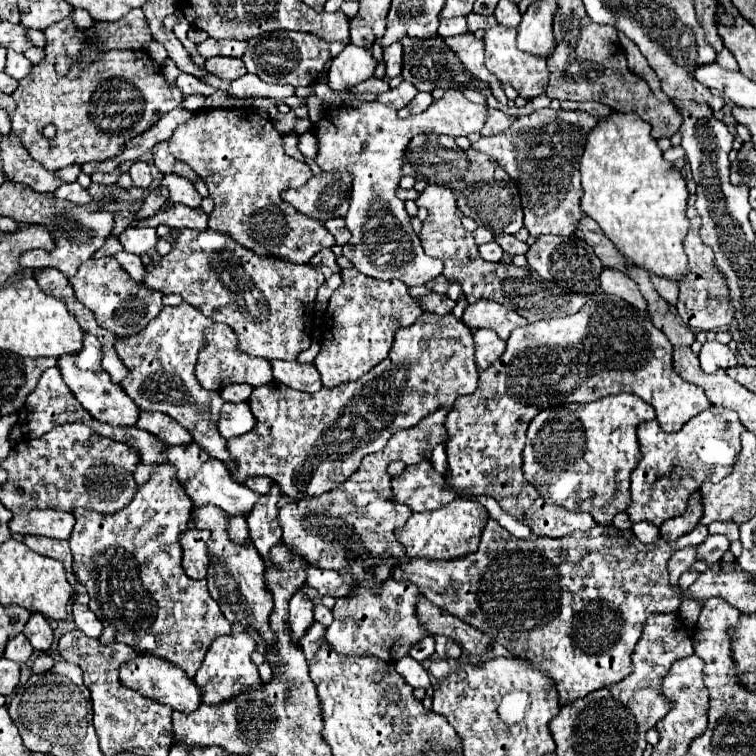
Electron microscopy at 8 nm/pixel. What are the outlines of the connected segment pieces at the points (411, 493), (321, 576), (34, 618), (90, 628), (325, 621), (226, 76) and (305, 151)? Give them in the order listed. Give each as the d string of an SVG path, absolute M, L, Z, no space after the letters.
M431 462L407 466L401 476L395 476L393 494L397 502L407 504L413 512L437 510L455 498L455 494L445 486L443 474L439 474Z
M311 566L307 570L307 586L315 588L321 596L345 598L357 586L357 580L349 578L349 576L341 576L333 570L321 570L321 568Z
M31 614L29 624L25 626L23 634L27 636L27 640L33 644L33 648L37 652L47 652L51 648L51 644L55 642L53 632L49 628L49 622L45 620L43 614Z
M75 602L73 604L73 618L75 618L75 626L77 630L81 630L83 634L87 634L89 638L99 638L103 632L101 622L97 620L97 616L83 604Z
M317 604L317 606L315 606L315 620L317 620L319 624L323 624L323 626L329 626L329 624L333 622L333 614L331 614L331 610L325 608L323 604Z
M209 58L205 68L223 80L237 80L239 76L247 74L245 64L239 58Z
M305 132L305 134L297 136L297 146L299 146L303 156L315 158L315 154L317 154L317 138L315 138L313 132Z

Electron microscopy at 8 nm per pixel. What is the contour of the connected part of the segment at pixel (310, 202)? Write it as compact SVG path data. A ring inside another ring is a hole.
M321 172L309 178L301 188L285 190L281 198L301 214L325 222L347 214L351 180L353 176L349 172Z

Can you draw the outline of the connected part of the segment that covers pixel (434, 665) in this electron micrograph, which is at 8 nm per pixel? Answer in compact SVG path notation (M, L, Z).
M435 659L432 660L429 667L429 673L437 679L443 679L451 673L451 668L446 659Z

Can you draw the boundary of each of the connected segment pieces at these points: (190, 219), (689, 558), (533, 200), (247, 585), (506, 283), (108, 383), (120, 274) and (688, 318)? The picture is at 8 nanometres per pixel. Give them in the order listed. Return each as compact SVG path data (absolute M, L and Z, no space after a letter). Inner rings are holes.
M167 204L165 210L155 214L153 218L141 220L143 226L159 226L167 224L169 228L195 228L195 230L205 230L207 228L207 214L201 208L189 208L181 204Z
M691 546L691 548L677 550L677 552L669 558L667 566L669 566L669 580L671 580L671 586L673 588L678 587L677 580L679 580L679 577L685 570L691 568L693 562L695 562L695 548L693 548L693 546Z
M543 108L529 116L519 116L505 132L489 138L479 138L471 146L489 154L505 172L517 182L521 204L525 212L525 228L531 236L543 234L571 236L583 216L579 208L581 182L579 160L585 148L587 134L595 128L599 118L587 112L565 112Z
M201 506L193 508L193 518L197 520L197 528L207 528L211 532L211 538L207 542L209 552L209 570L207 570L207 582L209 582L209 594L219 604L223 616L229 622L241 622L243 626L249 626L259 632L259 636L265 642L265 650L269 650L269 642L273 642L273 630L269 630L269 614L273 610L273 600L269 590L263 582L263 570L265 562L257 554L255 546L237 546L227 536L227 518L225 512L217 506Z
M429 184L421 192L421 196L415 200L415 204L425 206L429 210L429 216L423 222L423 228L419 234L425 254L435 256L445 264L443 276L449 282L455 282L463 288L469 304L477 302L481 298L495 300L495 302L515 310L517 314L521 314L529 322L537 322L537 320L545 320L545 318L577 314L577 310L581 310L581 306L585 306L585 302L589 300L589 296L583 296L583 294L561 292L561 288L557 284L545 282L531 268L517 268L513 264L507 266L503 262L485 262L477 252L477 244L473 240L473 234L467 232L463 228L461 220L457 218L455 196L447 186Z
M85 332L83 348L77 354L67 354L67 356L59 358L59 370L61 370L61 376L63 376L65 384L67 384L67 388L75 394L75 398L81 402L81 406L95 420L107 422L111 426L133 426L137 422L139 408L123 392L123 388L117 386L109 378L109 374L105 374L105 370L101 366L101 344L97 342L97 338L93 338L93 334Z
M115 258L87 260L71 278L71 284L77 298L95 314L99 326L111 330L117 336L133 336L141 332L163 310L163 296L159 290L149 290L145 284L129 278Z
M687 206L687 218L689 218L689 232L685 236L683 248L689 258L689 264L687 264L687 276L679 282L677 314L689 328L699 328L699 330L707 332L707 330L715 330L719 326L731 324L733 308L729 302L729 290L727 290L725 278L723 278L723 274L717 272L717 268L713 264L713 252L709 250L709 246L705 246L701 242L701 236L699 236L701 218L693 206Z

